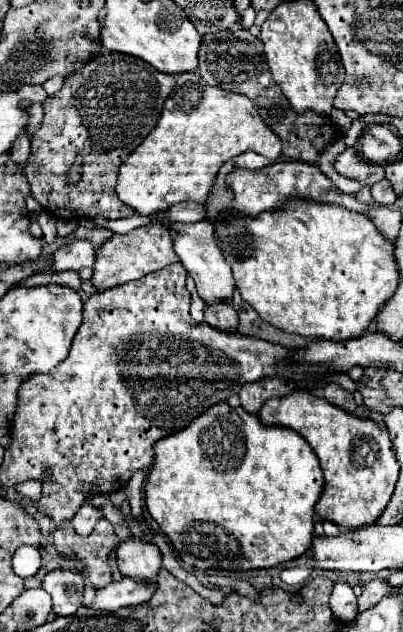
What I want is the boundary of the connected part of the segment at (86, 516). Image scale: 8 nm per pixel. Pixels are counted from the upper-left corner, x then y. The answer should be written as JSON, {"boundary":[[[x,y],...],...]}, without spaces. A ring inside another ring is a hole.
{"boundary":[[[84,504],[76,516],[72,518],[72,524],[74,524],[74,530],[80,534],[80,536],[88,536],[92,532],[92,528],[96,526],[100,514],[98,510],[92,506],[92,504]]]}

